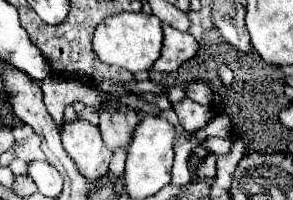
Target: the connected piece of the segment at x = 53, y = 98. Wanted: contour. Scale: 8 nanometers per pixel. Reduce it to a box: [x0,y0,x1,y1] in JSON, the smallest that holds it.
[42,77,102,125]

